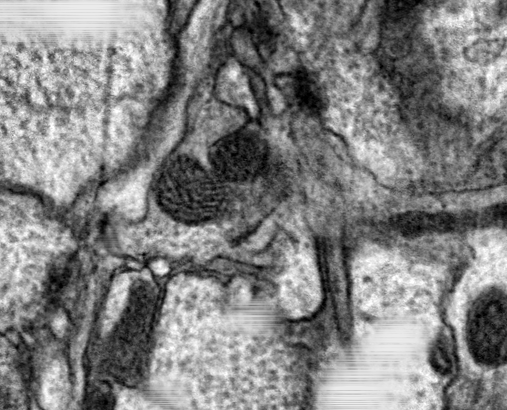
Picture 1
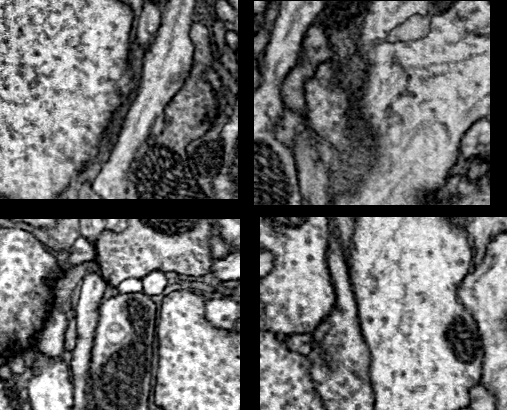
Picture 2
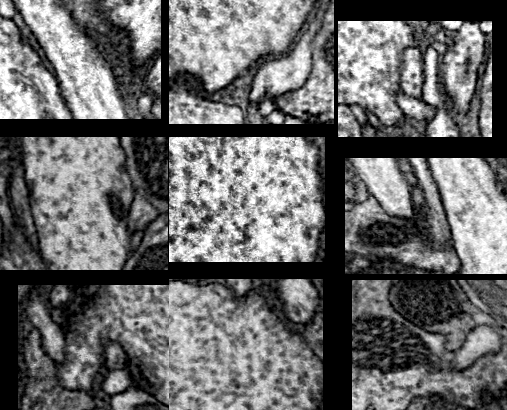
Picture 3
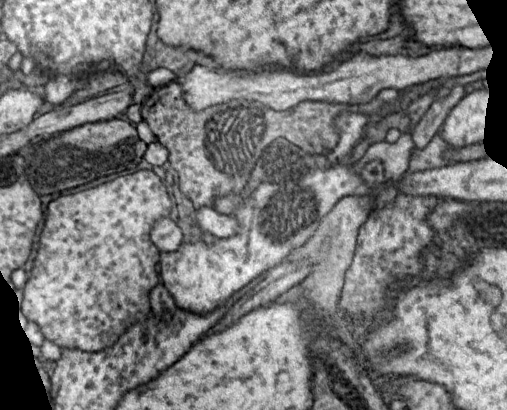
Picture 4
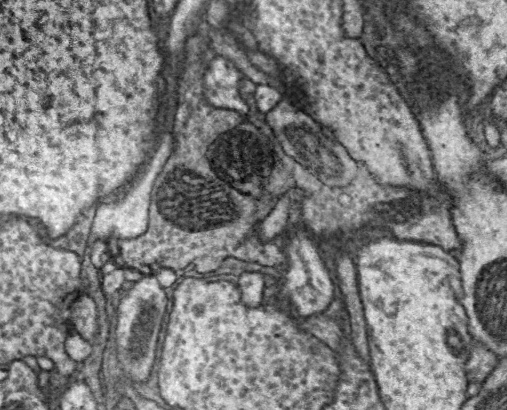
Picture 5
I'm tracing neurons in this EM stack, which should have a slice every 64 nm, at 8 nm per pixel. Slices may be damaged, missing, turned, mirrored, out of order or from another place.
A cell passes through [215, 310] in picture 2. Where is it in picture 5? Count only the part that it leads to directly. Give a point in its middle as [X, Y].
[251, 283]

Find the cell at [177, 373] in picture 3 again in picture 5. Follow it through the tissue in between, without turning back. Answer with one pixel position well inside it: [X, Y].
[255, 380]

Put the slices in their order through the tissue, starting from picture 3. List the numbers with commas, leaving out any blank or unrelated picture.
3, 5, 1, 4, 2

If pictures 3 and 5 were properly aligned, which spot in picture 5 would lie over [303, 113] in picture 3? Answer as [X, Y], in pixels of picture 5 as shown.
[139, 262]

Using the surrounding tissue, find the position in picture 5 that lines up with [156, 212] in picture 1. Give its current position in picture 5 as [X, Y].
[157, 222]

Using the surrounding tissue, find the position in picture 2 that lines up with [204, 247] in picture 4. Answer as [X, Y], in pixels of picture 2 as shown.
[277, 278]

